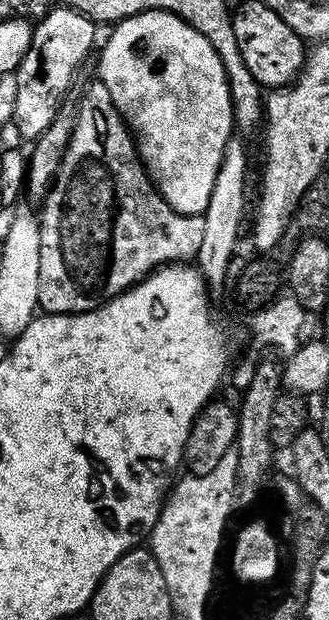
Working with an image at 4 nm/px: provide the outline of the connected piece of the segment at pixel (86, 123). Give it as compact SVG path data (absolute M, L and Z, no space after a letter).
M93 81L94 84L84 94L84 103L80 106L80 114L75 115L76 130L72 134L72 139L68 145L68 151L64 157L64 165L58 175L58 181L54 186L54 193L51 193L43 203L44 215L39 215L40 239L42 240L42 276L40 277L40 310L45 315L53 314L90 314L93 310L100 310L108 303L121 298L134 286L140 285L146 278L152 277L157 270L171 266L173 264L188 264L199 259L200 249L204 243L204 224L199 217L185 218L182 214L175 214L174 211L160 197L155 185L150 181L147 170L140 160L132 131L128 128L128 123L124 117L116 111L116 106L112 103L110 92L106 84L102 81Z

